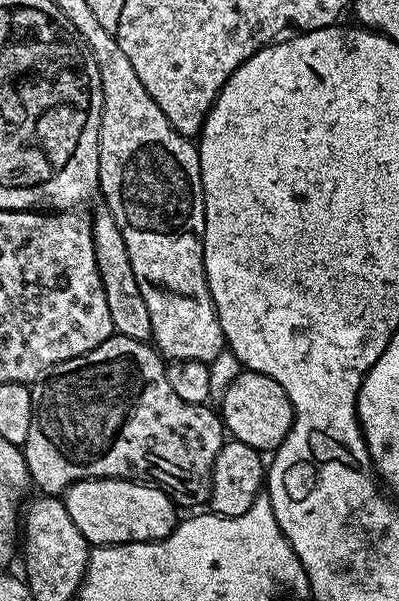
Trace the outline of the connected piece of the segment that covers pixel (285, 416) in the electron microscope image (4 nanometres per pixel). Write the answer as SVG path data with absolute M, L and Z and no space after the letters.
M240 370L233 385L229 385L229 389L225 389L221 403L223 403L221 418L226 434L231 439L241 441L261 453L273 453L283 444L285 437L291 433L295 416L293 405L285 393L285 389L281 389L281 385L277 385L277 381L273 381L273 377L262 375L256 371Z

